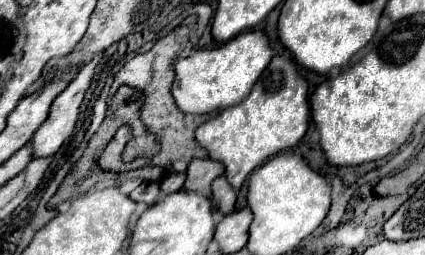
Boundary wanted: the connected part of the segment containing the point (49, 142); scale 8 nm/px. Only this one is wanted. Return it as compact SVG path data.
M100 55L94 57L94 61L90 61L88 65L84 65L80 75L74 77L68 83L68 87L52 101L52 107L44 125L40 125L40 129L32 135L28 143L32 145L32 153L36 153L36 157L52 157L60 149L60 145L72 135L78 119L78 107L82 103L84 91L90 85L92 71L98 59Z

